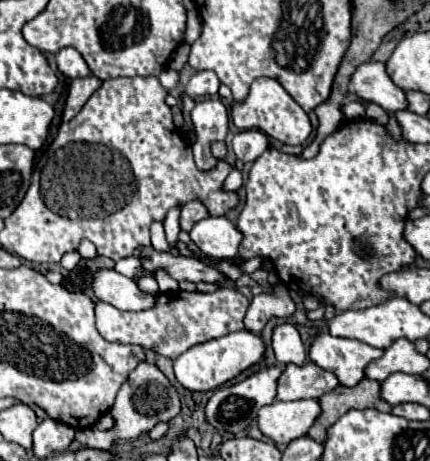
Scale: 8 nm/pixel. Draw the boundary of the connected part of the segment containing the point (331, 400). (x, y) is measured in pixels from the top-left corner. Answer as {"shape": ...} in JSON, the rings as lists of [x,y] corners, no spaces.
{"shape":[[[362,380],[354,388],[338,386],[334,392],[328,392],[326,396],[318,398],[322,406],[322,416],[316,420],[314,428],[310,428],[308,436],[314,438],[316,442],[324,444],[326,442],[326,432],[328,428],[340,420],[348,410],[366,410],[366,408],[376,408],[380,412],[392,412],[392,406],[382,400],[380,396],[382,384],[376,380]]]}

